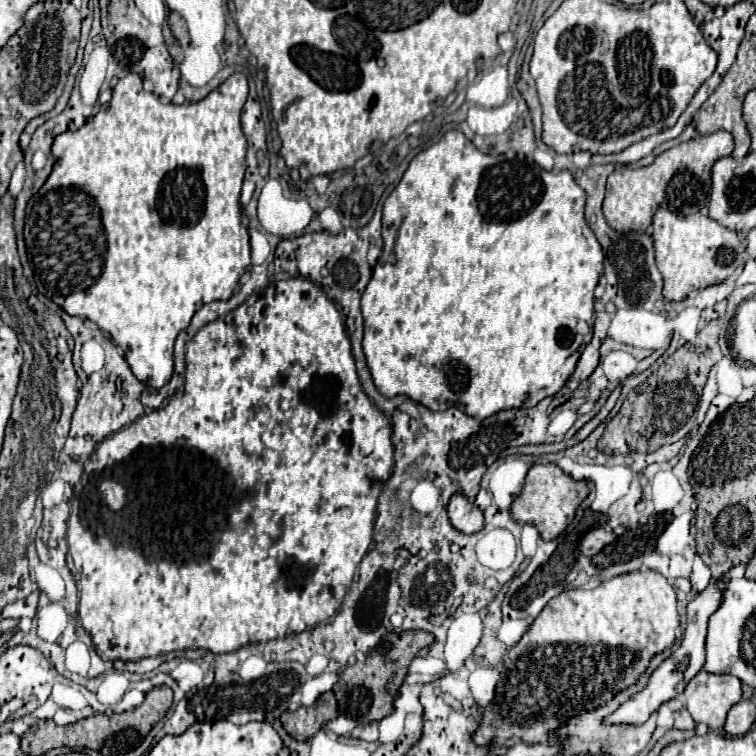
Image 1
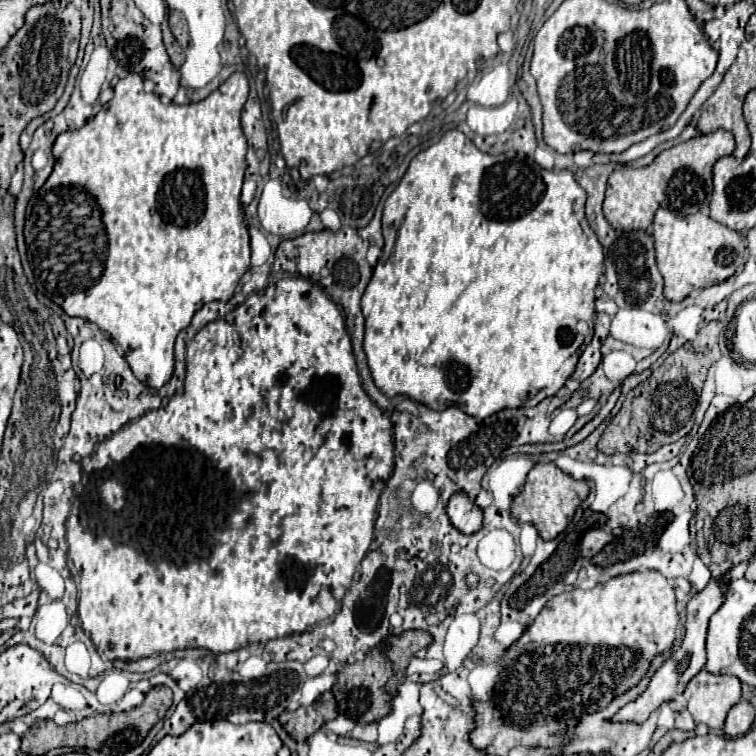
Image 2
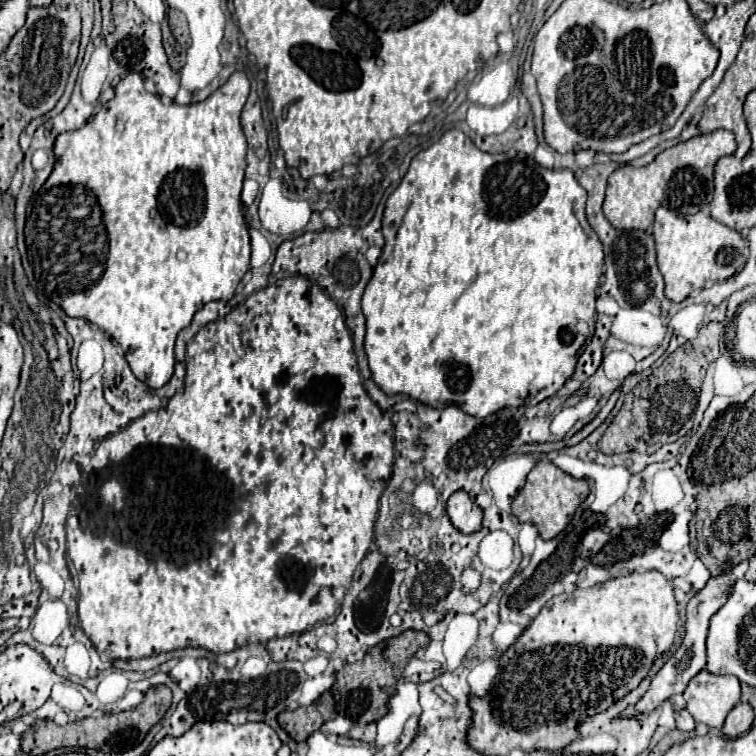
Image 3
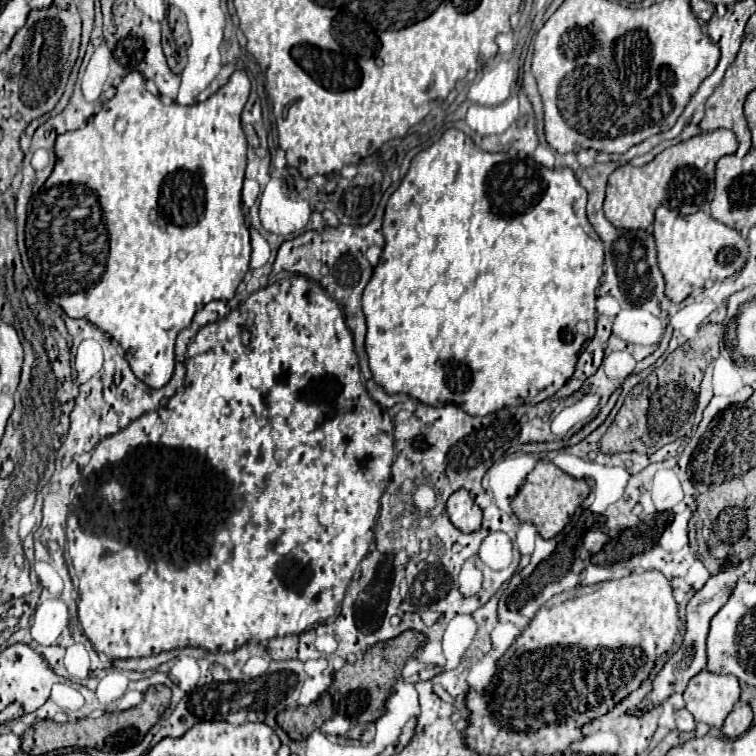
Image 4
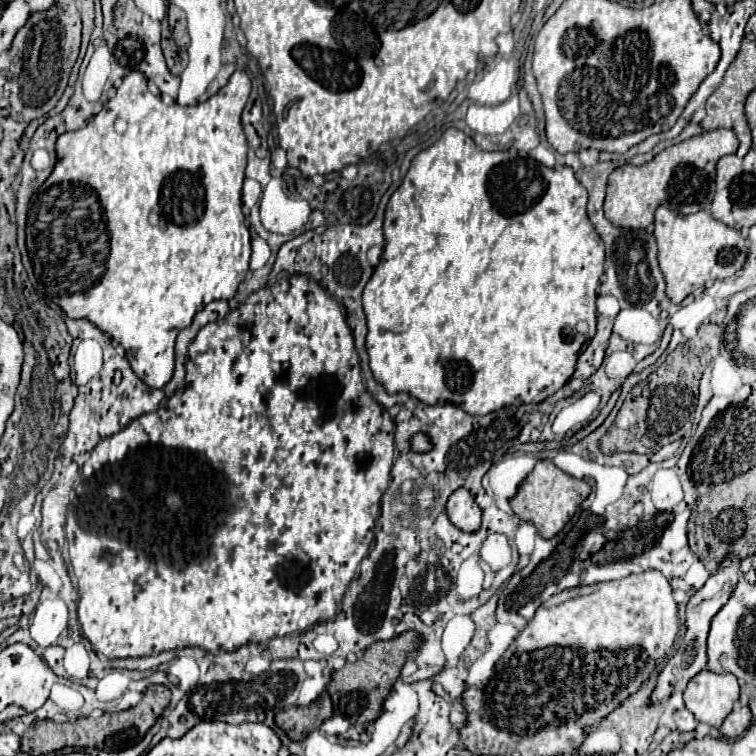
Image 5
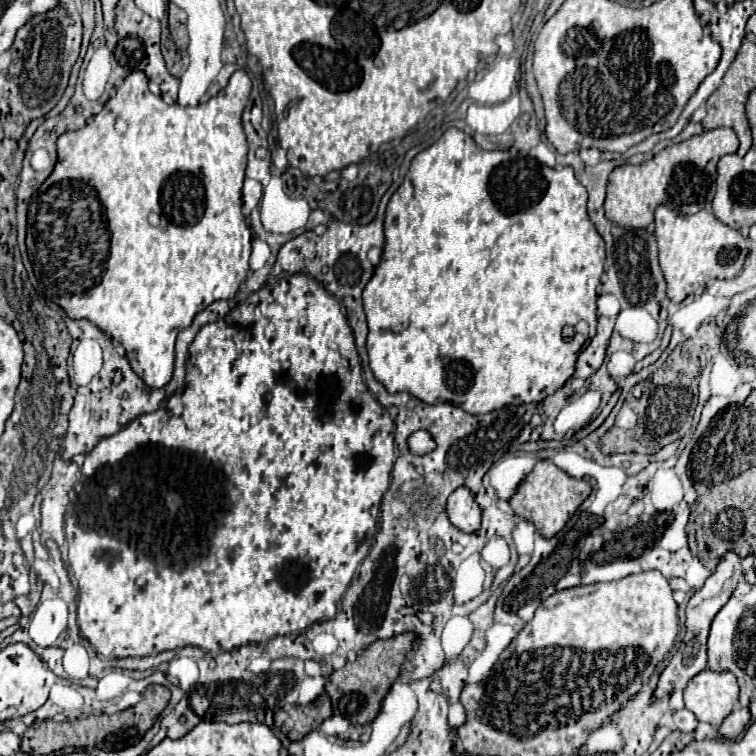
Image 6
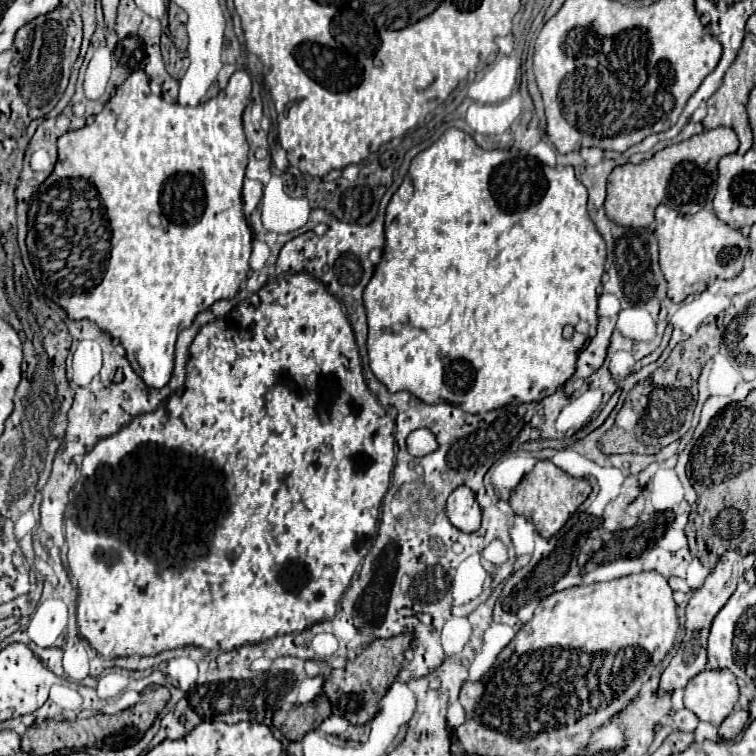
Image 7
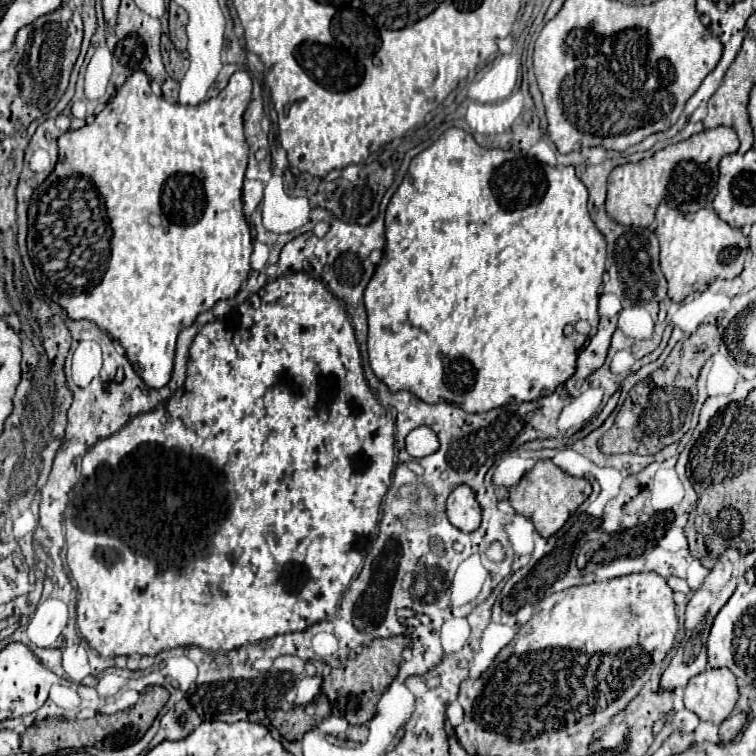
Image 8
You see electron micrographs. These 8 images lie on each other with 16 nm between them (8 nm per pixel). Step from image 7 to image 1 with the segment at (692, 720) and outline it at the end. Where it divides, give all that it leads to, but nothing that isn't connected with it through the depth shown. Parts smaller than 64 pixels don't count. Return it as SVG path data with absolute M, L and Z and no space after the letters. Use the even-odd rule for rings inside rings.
M686 708L680 712L674 712L674 728L678 730L694 730L694 720Z

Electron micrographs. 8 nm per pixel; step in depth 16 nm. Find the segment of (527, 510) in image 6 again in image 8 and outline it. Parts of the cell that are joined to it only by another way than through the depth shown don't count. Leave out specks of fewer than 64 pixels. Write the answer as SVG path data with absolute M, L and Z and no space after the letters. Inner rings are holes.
M538 460L534 464L534 468L528 474L524 474L518 484L514 484L510 488L508 500L518 514L522 514L534 522L536 532L540 536L548 538L566 524L570 514L590 496L590 492L592 492L592 486L586 478L576 478L576 476L566 474L552 460Z

